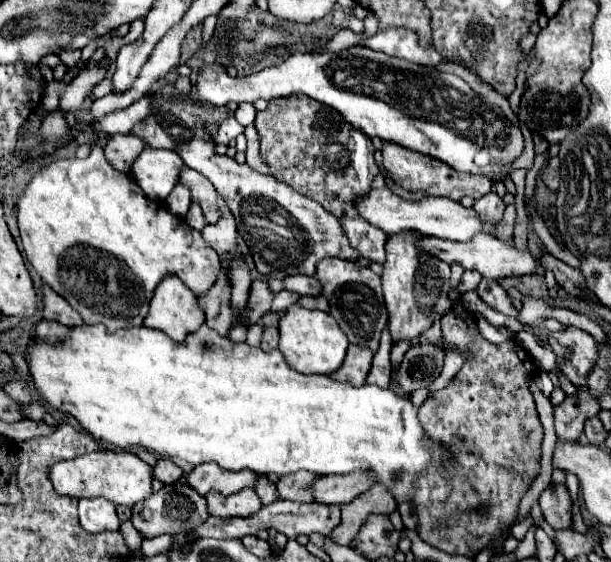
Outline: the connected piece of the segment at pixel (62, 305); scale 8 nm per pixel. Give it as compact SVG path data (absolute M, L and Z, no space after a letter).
M47 285L43 287L43 317L59 321L67 327L83 325L83 319L79 317L79 313L59 293L55 293Z

